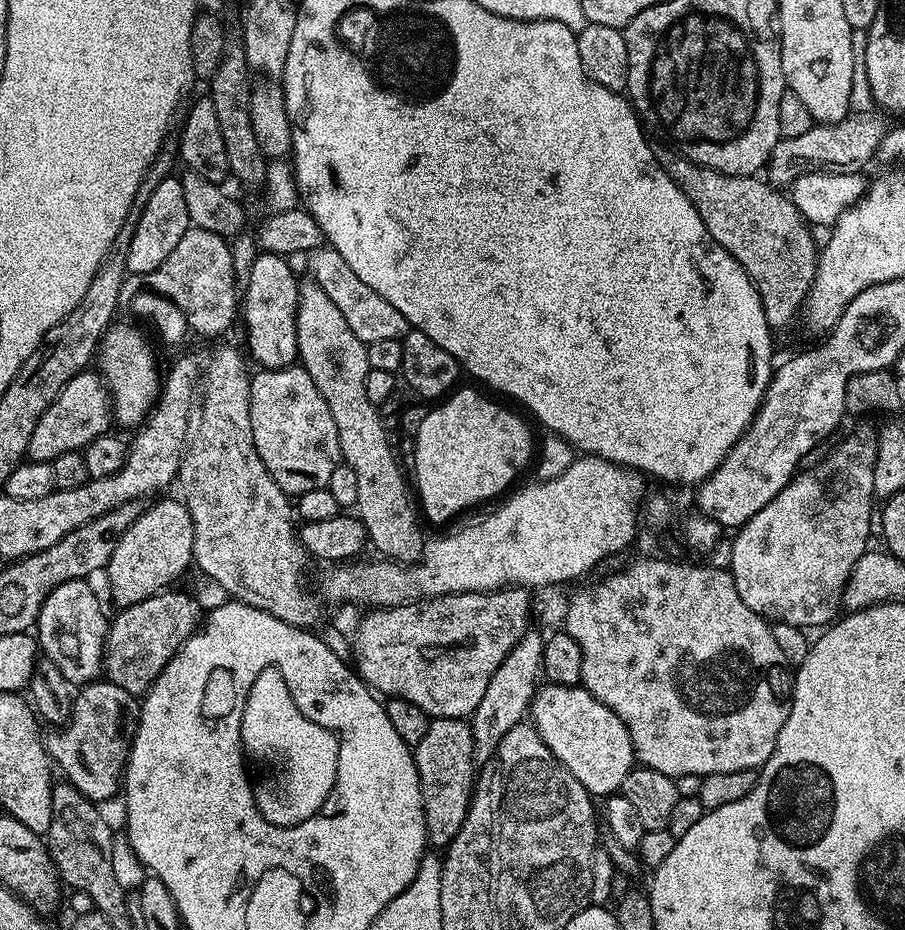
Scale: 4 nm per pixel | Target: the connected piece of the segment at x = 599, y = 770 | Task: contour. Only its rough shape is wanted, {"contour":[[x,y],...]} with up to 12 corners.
{"contour":[[545,683],[530,720],[594,798],[637,763],[630,730],[582,686]]}

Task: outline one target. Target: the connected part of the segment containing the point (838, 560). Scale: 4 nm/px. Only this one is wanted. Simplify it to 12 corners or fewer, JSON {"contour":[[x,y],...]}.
{"contour":[[875,435],[792,477],[730,540],[769,621],[833,623],[874,532]]}

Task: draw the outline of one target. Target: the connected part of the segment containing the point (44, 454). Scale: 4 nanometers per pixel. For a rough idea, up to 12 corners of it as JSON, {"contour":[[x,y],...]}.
{"contour":[[99,371],[62,386],[27,459],[50,462],[109,431],[108,386]]}

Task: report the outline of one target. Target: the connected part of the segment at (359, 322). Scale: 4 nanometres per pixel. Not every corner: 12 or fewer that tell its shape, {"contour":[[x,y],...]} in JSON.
{"contour":[[331,246],[307,253],[326,290],[365,346],[403,341],[406,317],[370,290]]}

